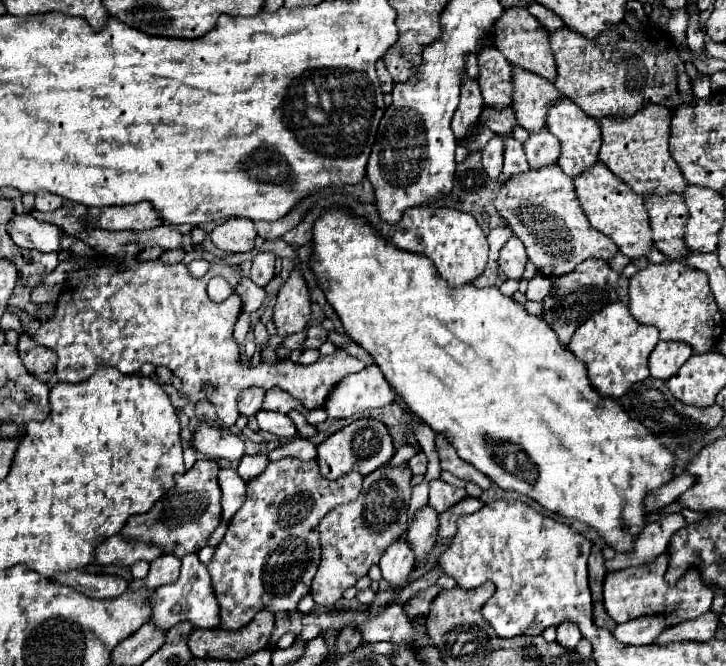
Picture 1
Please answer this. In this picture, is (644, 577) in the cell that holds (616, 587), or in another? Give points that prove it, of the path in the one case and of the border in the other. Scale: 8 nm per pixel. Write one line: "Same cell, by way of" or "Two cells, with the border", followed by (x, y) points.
Same cell, by way of (640, 581)

